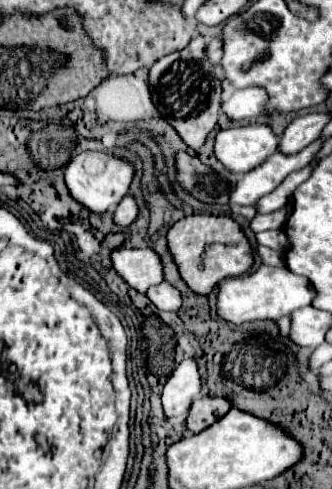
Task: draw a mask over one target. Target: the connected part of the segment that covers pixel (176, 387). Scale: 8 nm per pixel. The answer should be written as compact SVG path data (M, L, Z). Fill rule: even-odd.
M184 359L168 377L162 389L162 405L164 405L164 419L170 425L184 421L188 415L188 407L192 397L200 393L200 375L198 365L194 359Z

